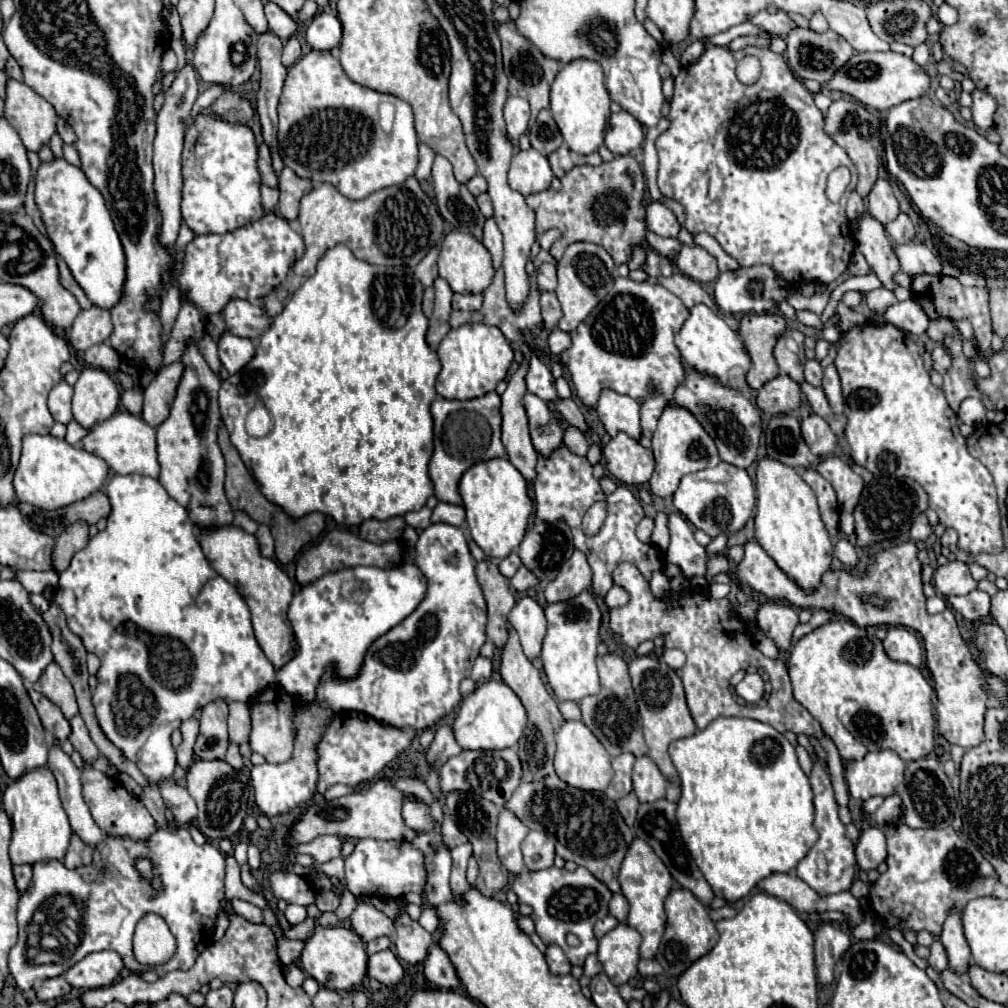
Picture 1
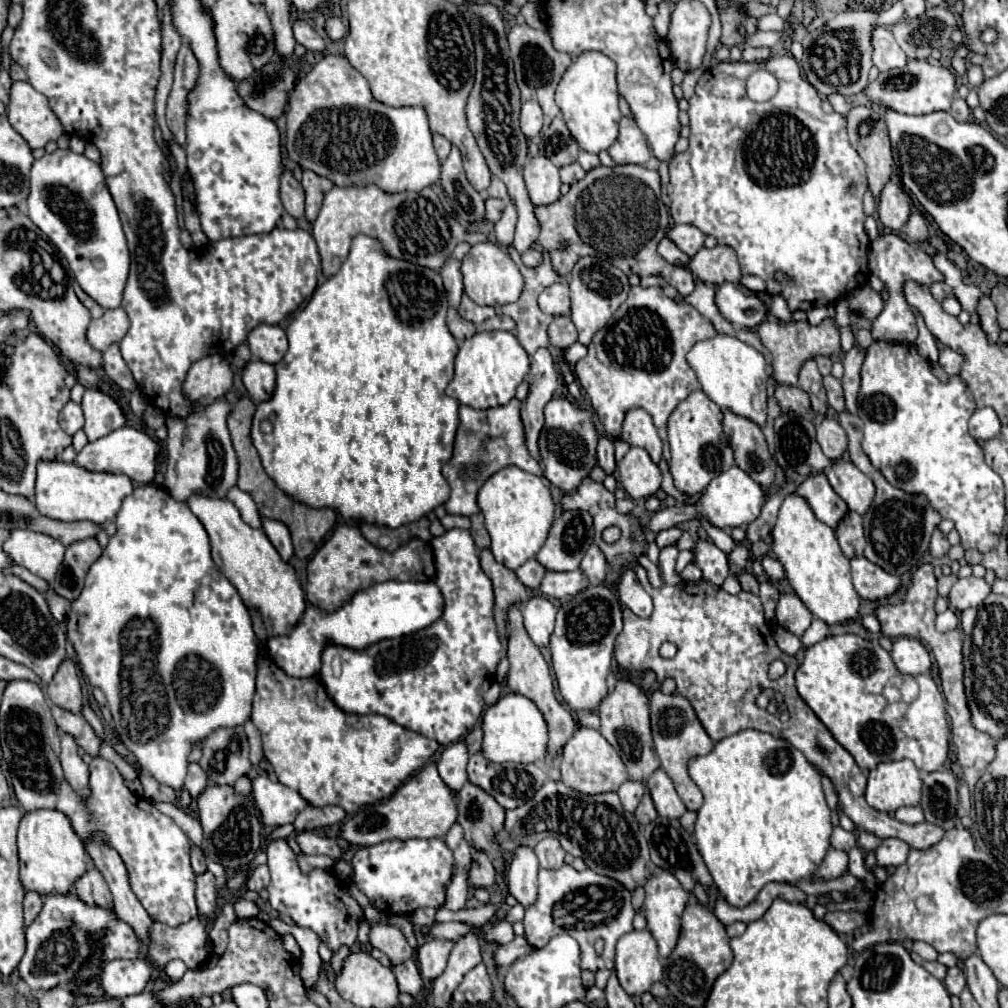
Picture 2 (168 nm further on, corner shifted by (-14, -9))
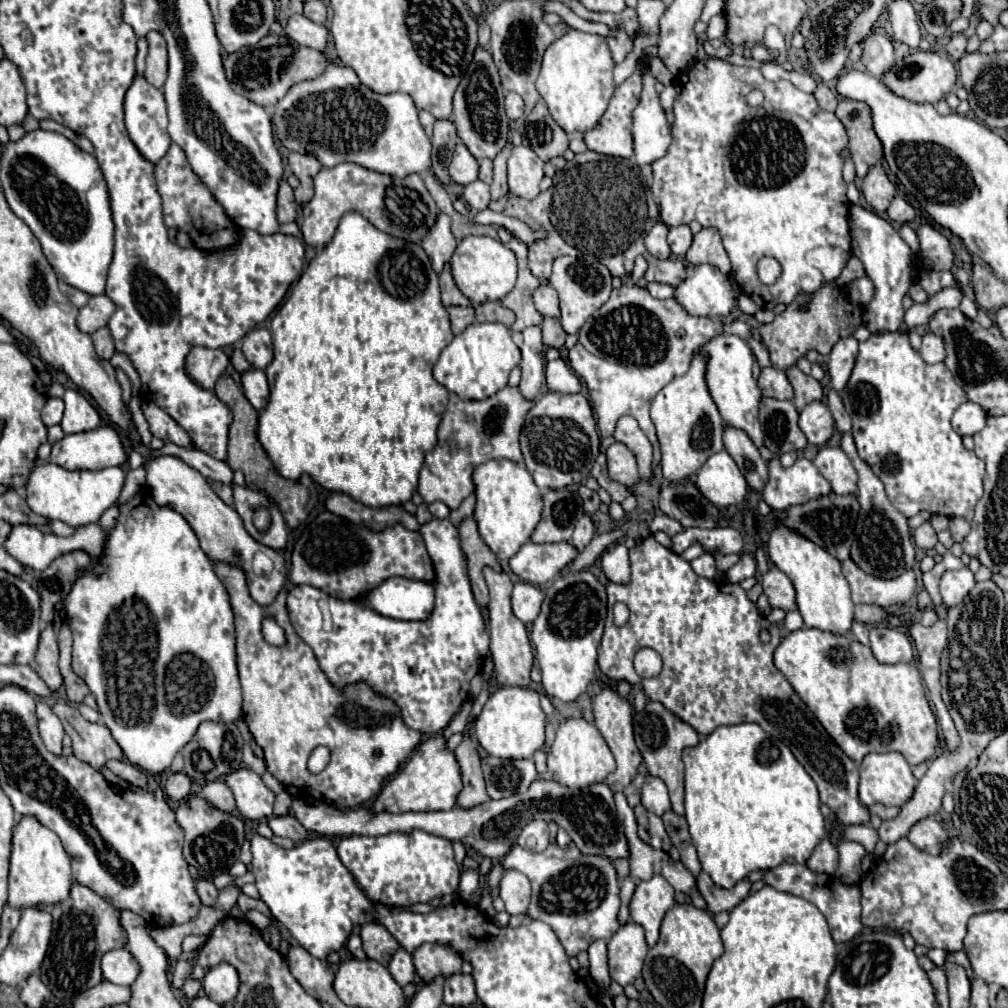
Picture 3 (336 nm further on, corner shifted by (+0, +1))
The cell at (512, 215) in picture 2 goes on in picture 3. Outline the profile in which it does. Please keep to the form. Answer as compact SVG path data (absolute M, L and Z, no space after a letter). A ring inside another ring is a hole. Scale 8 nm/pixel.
M510 144L494 158L494 180L490 184L492 200L500 200L508 194L508 178L506 178L506 160L510 156Z

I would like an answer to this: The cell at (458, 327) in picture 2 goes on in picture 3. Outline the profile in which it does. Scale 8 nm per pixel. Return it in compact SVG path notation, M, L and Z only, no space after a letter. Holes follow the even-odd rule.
M448 306L446 308L450 314L450 324L452 324L452 332L460 334L466 326L470 326L474 322L474 308L462 308L462 306Z

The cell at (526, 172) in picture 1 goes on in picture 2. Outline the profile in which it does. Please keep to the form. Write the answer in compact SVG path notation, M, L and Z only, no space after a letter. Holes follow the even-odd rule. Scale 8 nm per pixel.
M534 156L524 166L524 182L532 204L552 204L560 198L558 168L546 156Z

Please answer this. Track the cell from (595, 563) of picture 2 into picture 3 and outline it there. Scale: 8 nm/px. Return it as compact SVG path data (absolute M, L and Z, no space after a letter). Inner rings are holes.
M582 516L582 518L578 520L578 524L576 524L576 528L574 528L572 546L574 546L578 552L582 552L582 550L590 544L590 540L592 540L592 536L594 536L594 530L596 530L594 522L592 522L588 516Z

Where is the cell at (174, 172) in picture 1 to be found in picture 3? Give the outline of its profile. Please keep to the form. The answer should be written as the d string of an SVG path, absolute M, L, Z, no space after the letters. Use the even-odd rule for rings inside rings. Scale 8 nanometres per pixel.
M148 32L146 34L150 50L146 58L146 80L162 88L166 78L168 78L168 50L166 50L166 40L160 36L160 32Z

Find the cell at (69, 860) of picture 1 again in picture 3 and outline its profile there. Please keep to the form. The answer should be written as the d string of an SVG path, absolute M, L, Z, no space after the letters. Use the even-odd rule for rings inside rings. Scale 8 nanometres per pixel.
M78 882L72 884L70 896L66 900L52 906L52 918L54 918L52 942L48 948L48 958L40 968L40 974L46 988L56 998L72 1000L72 996L78 996L80 992L102 982L100 958L108 950L122 948L126 932L120 926L118 910L108 900L98 896L94 890Z

